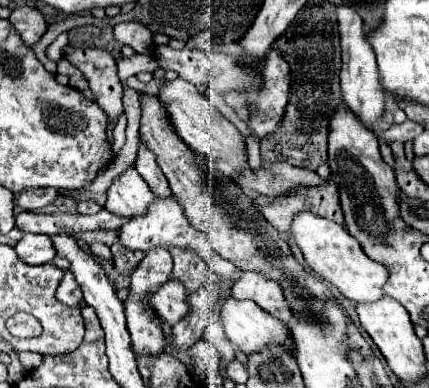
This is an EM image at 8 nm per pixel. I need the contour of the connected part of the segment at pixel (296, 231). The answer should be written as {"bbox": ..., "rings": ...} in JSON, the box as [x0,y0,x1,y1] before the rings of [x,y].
{"bbox":[290,212,388,304],"rings":[[[300,212],[292,222],[290,236],[300,246],[306,266],[322,280],[334,284],[344,298],[356,304],[374,302],[382,298],[382,286],[388,280],[388,268],[384,268],[384,264],[380,262],[368,260],[356,238],[352,238],[344,226],[332,220],[324,220],[312,212]]]}

